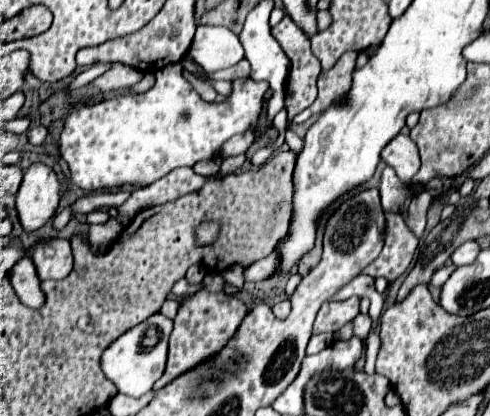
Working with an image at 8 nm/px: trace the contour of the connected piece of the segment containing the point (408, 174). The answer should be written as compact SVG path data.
M396 135L384 149L382 159L396 171L402 183L412 181L420 169L420 155L416 143L408 135Z

